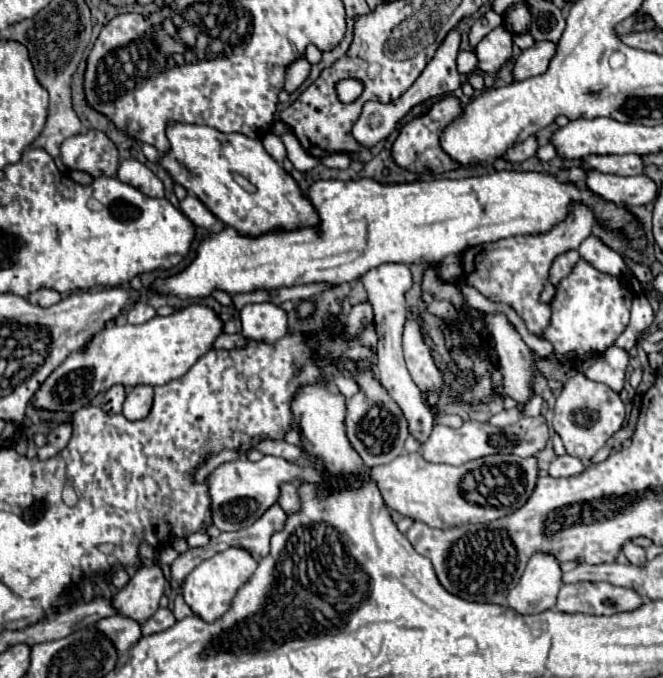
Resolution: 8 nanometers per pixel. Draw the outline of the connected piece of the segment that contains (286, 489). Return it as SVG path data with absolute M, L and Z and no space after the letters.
M288 481L288 483L282 483L282 485L280 485L280 497L278 497L278 503L280 503L280 507L282 507L286 513L298 511L300 499L298 499L296 485L294 485L294 483Z

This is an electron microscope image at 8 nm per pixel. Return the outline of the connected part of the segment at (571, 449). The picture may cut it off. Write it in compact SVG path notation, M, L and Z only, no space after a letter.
M576 373L572 379L564 383L562 393L556 399L552 427L560 435L566 453L586 463L624 425L624 417L626 407L616 391L606 387L604 383L590 381L584 373Z

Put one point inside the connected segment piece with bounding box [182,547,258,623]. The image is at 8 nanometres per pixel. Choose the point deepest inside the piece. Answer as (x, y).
(209, 589)

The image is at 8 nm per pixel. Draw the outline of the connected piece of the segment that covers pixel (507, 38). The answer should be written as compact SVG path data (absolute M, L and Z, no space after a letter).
M498 25L486 37L482 37L474 51L478 55L478 67L486 73L494 73L512 55L512 33L504 25Z

